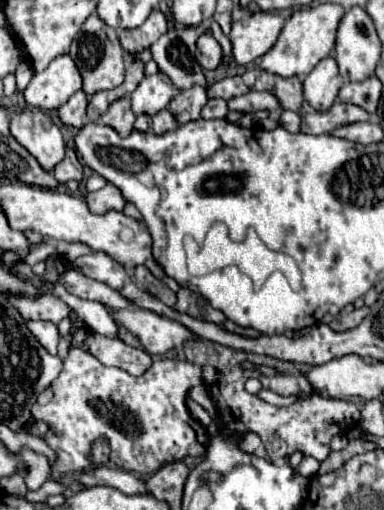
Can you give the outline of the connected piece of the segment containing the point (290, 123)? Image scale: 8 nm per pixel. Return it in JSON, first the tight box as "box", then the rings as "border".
{"box":[280,110,302,132],"border":[[[282,110],[282,116],[280,116],[280,124],[288,130],[288,132],[300,132],[300,124],[302,124],[302,118],[298,112],[290,112],[290,110]]]}

